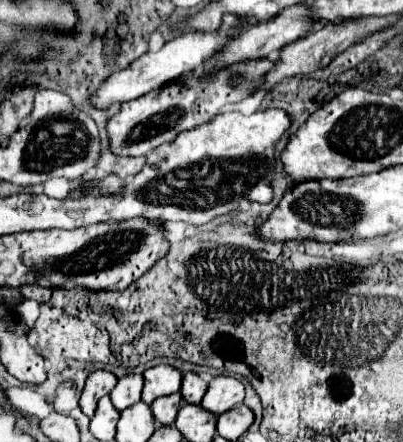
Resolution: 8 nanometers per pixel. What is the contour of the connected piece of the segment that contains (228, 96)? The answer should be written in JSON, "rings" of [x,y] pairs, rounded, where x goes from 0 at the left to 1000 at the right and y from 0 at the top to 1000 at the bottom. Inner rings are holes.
{"rings":[[[663,131],[638,140],[618,136],[538,163],[524,181],[504,186],[469,176],[459,186],[434,186],[409,195],[404,204],[380,204],[375,213],[310,231],[300,240],[300,253],[280,258],[266,276],[270,339],[285,353],[365,353],[390,330],[434,317],[444,299],[519,276],[553,235],[578,235],[623,217],[653,190],[658,167],[672,158],[672,149],[677,140]]]}

